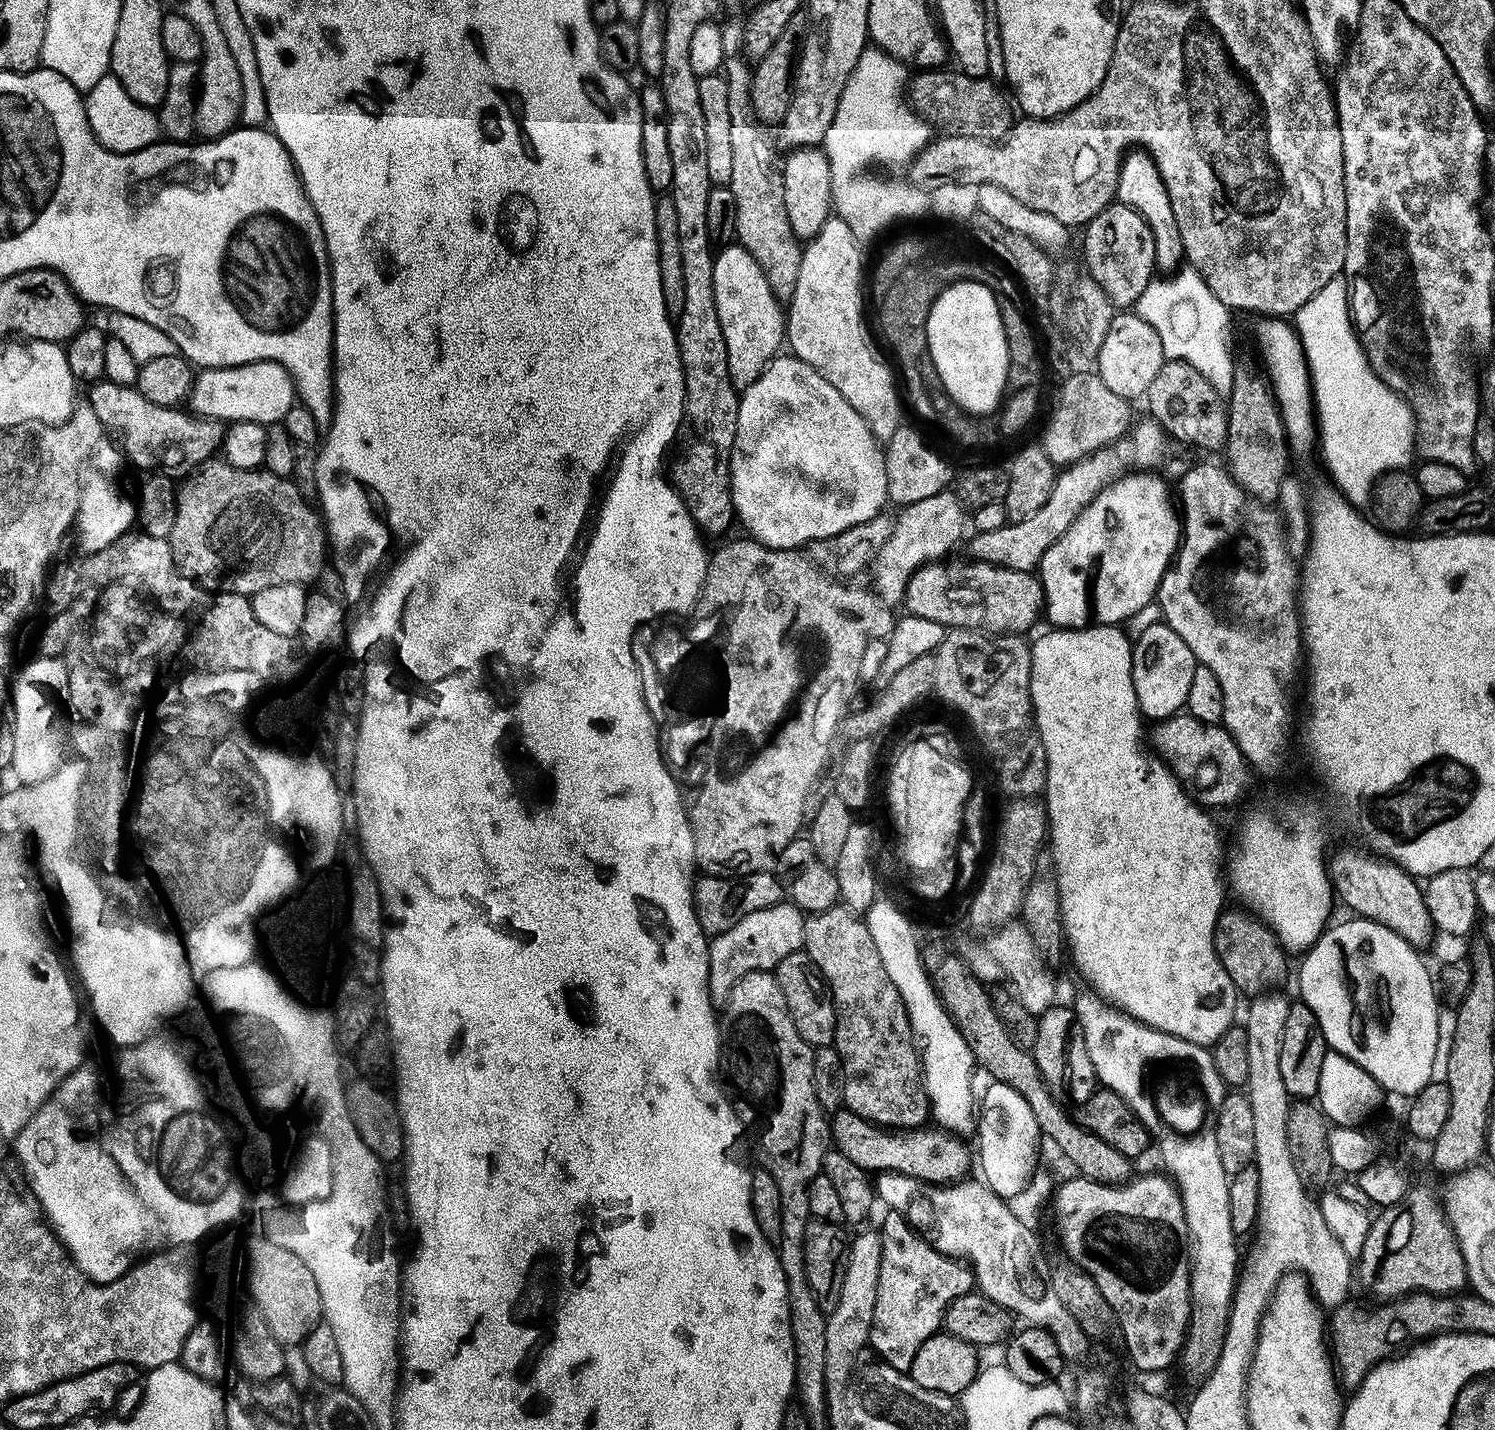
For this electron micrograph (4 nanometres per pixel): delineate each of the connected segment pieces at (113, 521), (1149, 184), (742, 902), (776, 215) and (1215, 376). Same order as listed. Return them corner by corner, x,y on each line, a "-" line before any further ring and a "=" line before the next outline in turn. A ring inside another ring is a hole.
101,443
97,447
90,461
91,471
87,473
80,489
80,510
76,513
74,524
77,529
80,527
80,544
88,554
95,554
104,548
113,547
117,541
129,535
128,527
131,524
135,525
138,520
137,505
133,501
131,504
120,493
119,486
108,477
119,470
120,460
122,461
121,449
109,444
=
1132,150
1120,164
1116,200
1130,206
1142,218
1146,218
1146,226
1150,226
1150,234
1154,234
1154,258
1157,269
1168,274
1179,269
1185,263
1182,246
1182,230
1178,230
1178,222
1174,219
1174,206
1170,206
1170,194
1162,182
1162,174
1158,174
1158,166
1149,152
=
772,870
733,877
700,874
695,877
692,885
692,905
698,926
709,938
730,930
730,926
742,922
746,914
754,914
754,910
766,910
766,906
781,903
785,896
784,881
=
724,24
722,28
722,46
724,47
724,62
722,65
722,75
724,81
726,82
726,94
730,98
730,126
731,131
731,144
733,149
733,167
732,173
730,174
730,182
727,187
732,189
734,194
734,202
736,203
736,240
743,248
746,249
748,253
754,258
754,262
758,262
758,266
762,268
762,274
766,274
766,282
770,282
770,290
776,296
777,300
781,302
787,302
791,300
794,294
794,286
798,286
798,270
800,269
800,263
802,262
802,242
794,234
794,230
790,230
790,217
786,214
786,194
784,193
784,173
782,171
781,165
778,163
778,156
776,160
776,144
777,141
774,139
772,141
772,136
770,133
769,125
759,121
752,114
752,103
749,101
750,98
750,86
752,85
752,68
750,67
749,61
745,60
740,51
740,30
741,25
736,24
=
1191,266
1181,267
1163,278
1154,278
1142,290
1139,300
1134,305
1135,311
1162,338
1162,350
1174,354
1175,359
1186,362
1214,386
1222,397
1229,397
1234,382
1236,364
1228,353
1228,316
1230,310
1206,286
1206,282

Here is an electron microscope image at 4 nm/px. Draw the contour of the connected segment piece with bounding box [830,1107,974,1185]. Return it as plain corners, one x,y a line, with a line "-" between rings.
841,1107
831,1113
830,1116
830,1140
835,1151
846,1154
854,1166
863,1168
869,1174
885,1172
897,1172
903,1176
909,1176
920,1180
924,1184
955,1184
957,1180
963,1180
969,1175
968,1167
973,1167
974,1160
968,1157
968,1148
963,1144
959,1135
946,1132
939,1126
921,1126
918,1128
905,1128
903,1130
889,1130
863,1120
858,1114
854,1114
849,1108

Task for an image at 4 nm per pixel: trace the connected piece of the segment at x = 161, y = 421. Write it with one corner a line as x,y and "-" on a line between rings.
107,378
97,380
87,390
87,403
98,414
100,428
113,432
123,455
142,468
150,467
153,460
163,475
184,478
221,451
226,428
211,416
198,416
188,410
180,412
184,410
179,407
163,408
142,398
136,387
116,384

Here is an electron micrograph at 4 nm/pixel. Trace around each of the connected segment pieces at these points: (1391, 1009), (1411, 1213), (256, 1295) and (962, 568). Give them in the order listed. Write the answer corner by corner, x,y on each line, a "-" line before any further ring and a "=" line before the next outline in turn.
1351,918
1352,920
1344,920
1341,924
1333,923
1331,926
1325,927
1324,933
1320,935
1315,944
1308,949
1304,960
1300,964
1300,996
1299,999
1303,1003
1310,1006
1310,1010
1314,1012
1314,1018
1318,1018
1318,1026
1324,1035
1324,1043
1329,1049
1344,1055
1346,1058
1357,1063
1362,1070
1366,1070
1380,1083
1385,1093
1393,1092
1396,1096
1404,1096
1403,1098
1411,1098
1425,1088
1433,1079
1432,1067
1436,1064
1436,1047
1440,1044
1440,1004
1436,1001
1437,985
1434,983
1434,976
1428,973
1428,968
1424,965
1424,960
1419,951
1408,944
1398,934
1394,934
1394,930
1390,930
1386,926
1382,926
1373,920
1363,918
=
1416,1186
1409,1187
1407,1194
1399,1204
1390,1204
1383,1209
1384,1212
1379,1217
1378,1215
1373,1219
1370,1230
1366,1234
1366,1246
1364,1252
1358,1258
1358,1280
1368,1287
1368,1292
1372,1296
1377,1296
1377,1301
1387,1302
1390,1300
1398,1300
1402,1296
1408,1295
1410,1292
1434,1292
1437,1296
1447,1296
1449,1294
1456,1294
1461,1291
1460,1287
1465,1287
1468,1284
1468,1271
1464,1265
1462,1258
1462,1250
1456,1241
1456,1235
1452,1233
1452,1227
1448,1224
1448,1217
1444,1215
1444,1206
1439,1195
1436,1196
1428,1188
1416,1188
=
263,1238
252,1244
252,1261
248,1264
247,1291
256,1305
262,1310
268,1328
273,1336
285,1346
296,1346
299,1340
304,1340
316,1328
316,1323
326,1312
326,1293
322,1281
316,1271
307,1264
296,1252
292,1252
285,1244
277,1244
275,1239
=
942,560
927,564
912,576
905,609
938,622
945,629
978,629
992,635
1025,635
1044,608
1044,585
1033,572
1010,570
984,561

